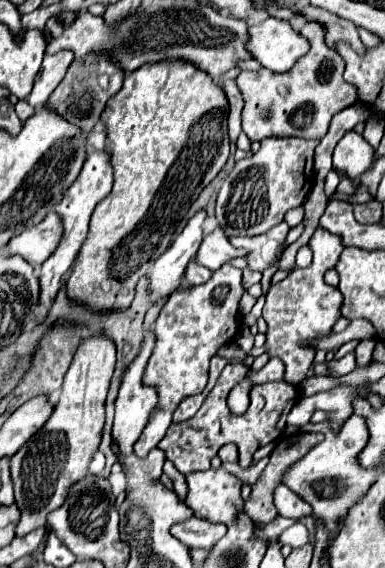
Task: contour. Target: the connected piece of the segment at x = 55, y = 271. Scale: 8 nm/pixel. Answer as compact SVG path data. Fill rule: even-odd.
M89 150L81 174L77 176L77 180L71 184L71 188L65 192L63 200L55 208L61 214L61 218L63 218L65 234L63 234L63 240L61 240L59 248L43 262L43 270L41 270L41 276L39 276L39 284L41 284L41 310L35 312L35 320L41 320L47 314L47 308L53 302L53 298L55 298L59 286L61 286L63 274L73 266L75 256L77 256L83 240L87 238L89 218L91 218L97 202L103 200L111 192L111 184L113 184L113 172L111 172L111 156L109 156L109 152L105 152L105 150Z

